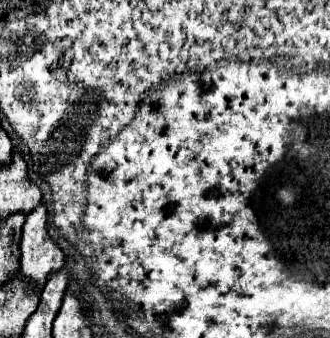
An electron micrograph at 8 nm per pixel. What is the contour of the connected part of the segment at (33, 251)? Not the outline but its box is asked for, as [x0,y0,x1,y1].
[20,201,64,285]

